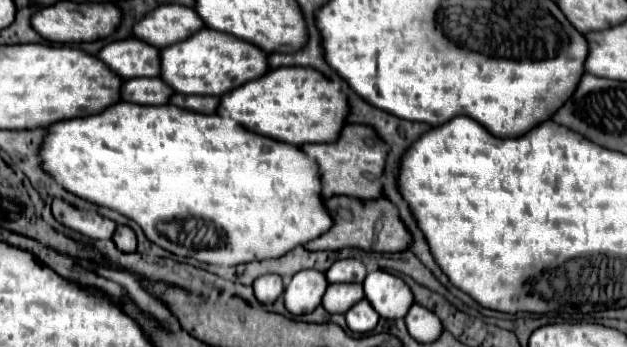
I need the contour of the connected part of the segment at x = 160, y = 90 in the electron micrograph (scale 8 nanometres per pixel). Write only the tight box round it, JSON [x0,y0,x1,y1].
[121,78,175,104]

